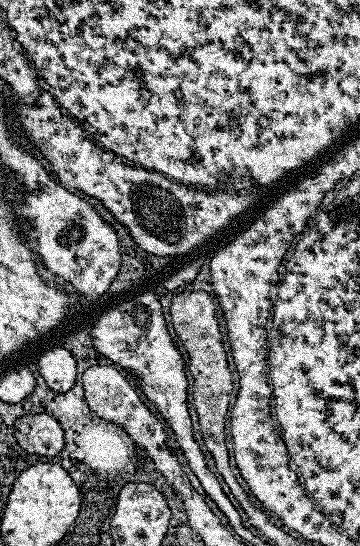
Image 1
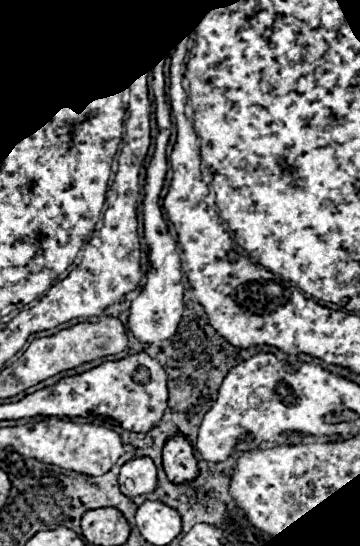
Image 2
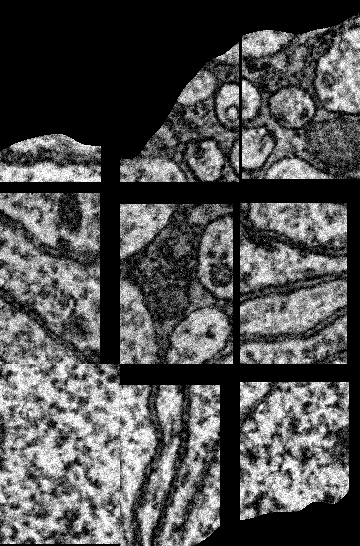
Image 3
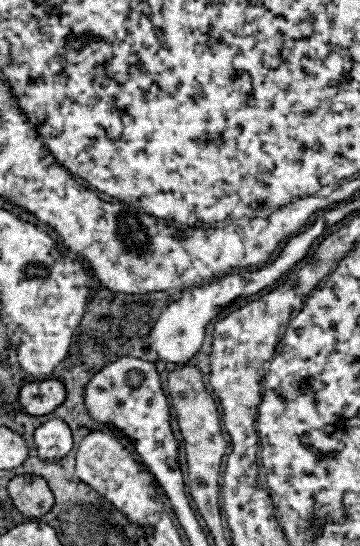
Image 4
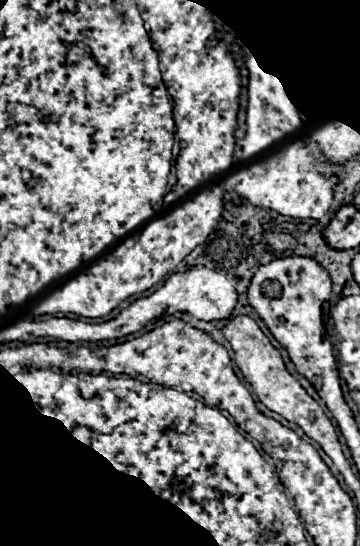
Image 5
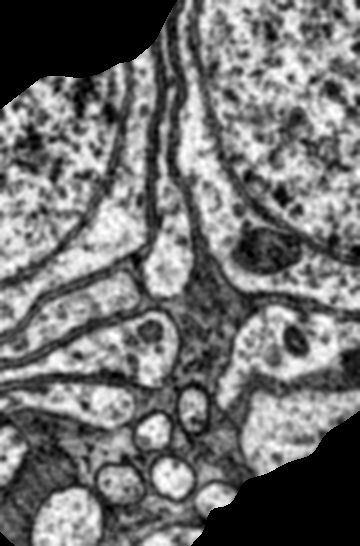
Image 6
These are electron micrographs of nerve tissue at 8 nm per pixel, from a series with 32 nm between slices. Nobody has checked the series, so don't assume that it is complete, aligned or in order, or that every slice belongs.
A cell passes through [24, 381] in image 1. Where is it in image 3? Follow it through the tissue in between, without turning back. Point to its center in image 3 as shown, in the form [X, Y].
[229, 96]

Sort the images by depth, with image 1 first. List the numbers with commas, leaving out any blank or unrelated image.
1, 6, 2, 4, 5, 3

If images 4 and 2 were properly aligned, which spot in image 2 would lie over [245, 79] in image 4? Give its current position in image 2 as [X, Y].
[325, 114]

